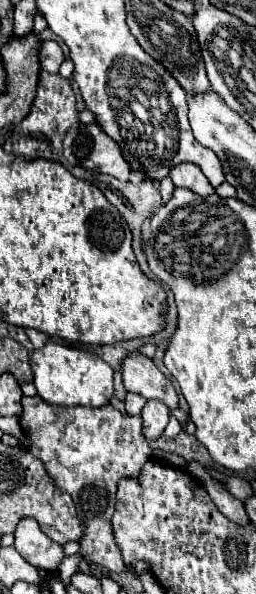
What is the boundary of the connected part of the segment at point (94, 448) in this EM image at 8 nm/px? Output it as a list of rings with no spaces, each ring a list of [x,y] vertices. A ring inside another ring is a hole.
[[[24,396],[22,408],[20,426],[30,438],[30,452],[44,462],[60,490],[72,496],[76,512],[86,524],[84,538],[80,538],[80,552],[84,560],[98,562],[114,574],[124,572],[126,562],[112,530],[118,482],[122,478],[136,478],[144,464],[154,456],[148,440],[142,436],[140,416],[122,414],[110,404],[102,408],[52,406],[40,396]]]

